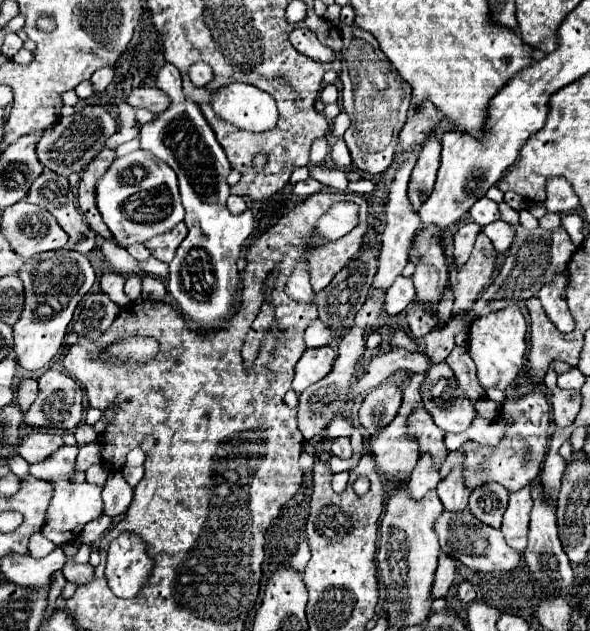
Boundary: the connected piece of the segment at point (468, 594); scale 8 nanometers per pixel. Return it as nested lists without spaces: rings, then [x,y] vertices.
[[[467,581],[459,583],[459,585],[457,585],[457,599],[459,599],[461,603],[471,603],[471,601],[475,599],[475,589],[473,589],[473,585],[467,583]]]

